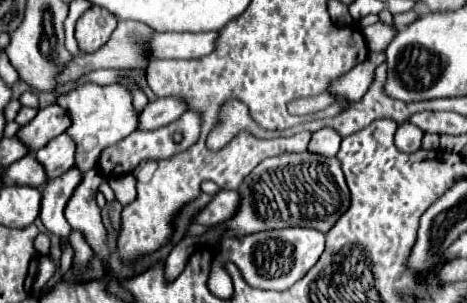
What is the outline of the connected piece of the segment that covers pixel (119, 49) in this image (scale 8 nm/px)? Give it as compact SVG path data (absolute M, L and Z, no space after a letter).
M119 23L113 31L111 39L95 53L79 53L75 55L57 75L55 75L55 87L63 87L67 83L75 83L83 75L95 69L131 69L131 67L143 67L145 65L145 41L149 39L151 29L143 27L143 23Z

